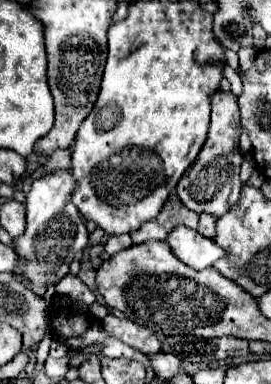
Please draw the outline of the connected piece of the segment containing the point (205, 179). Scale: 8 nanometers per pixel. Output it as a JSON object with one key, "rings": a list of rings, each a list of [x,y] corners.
{"rings":[[[217,90],[211,94],[211,124],[207,132],[207,140],[197,154],[195,162],[187,168],[187,174],[179,180],[177,194],[181,202],[193,210],[193,212],[207,212],[213,216],[223,216],[229,212],[233,204],[229,204],[231,196],[239,196],[241,190],[241,180],[239,180],[239,166],[243,162],[241,150],[239,150],[239,108],[237,108],[237,98],[231,92]]]}

